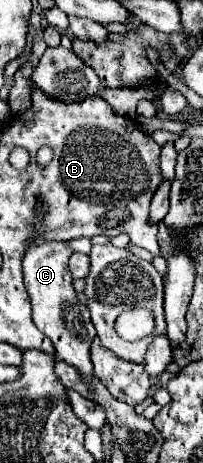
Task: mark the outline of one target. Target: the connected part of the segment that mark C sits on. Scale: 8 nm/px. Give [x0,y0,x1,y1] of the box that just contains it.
[23,240,95,378]

